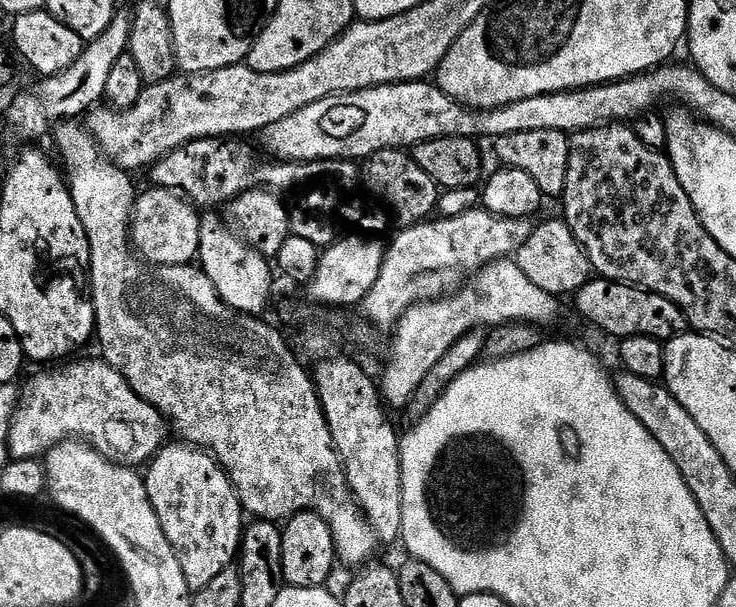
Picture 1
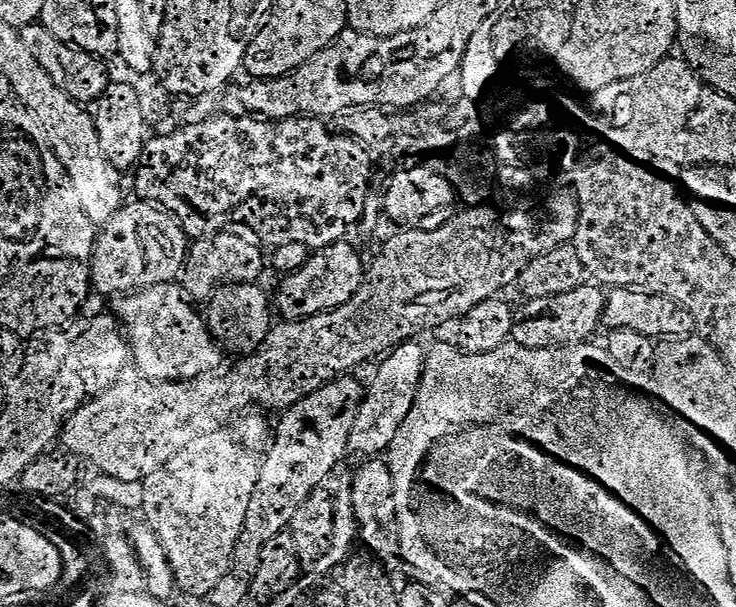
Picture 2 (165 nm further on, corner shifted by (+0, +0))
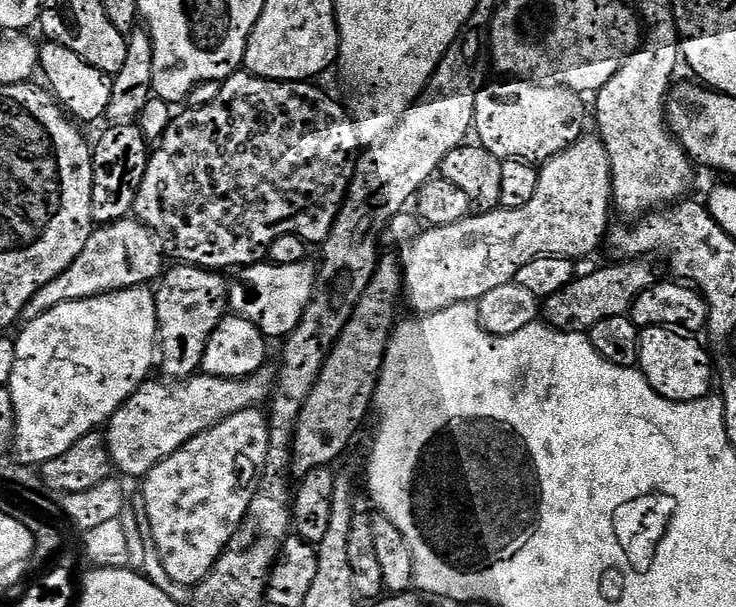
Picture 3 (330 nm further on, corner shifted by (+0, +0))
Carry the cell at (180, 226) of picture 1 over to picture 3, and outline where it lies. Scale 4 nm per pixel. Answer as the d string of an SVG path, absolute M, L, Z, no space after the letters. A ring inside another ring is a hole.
M135 218L97 227L90 234L86 246L82 246L82 254L78 254L78 258L74 258L74 262L70 262L70 266L62 270L62 274L58 274L58 278L46 282L46 286L42 286L42 290L38 290L38 294L34 294L30 302L26 302L23 319L30 321L38 318L46 314L46 310L62 306L62 302L94 298L123 288L143 288L151 285L159 281L165 271L163 255L165 256L165 253L162 251L161 241L153 236L145 224Z

